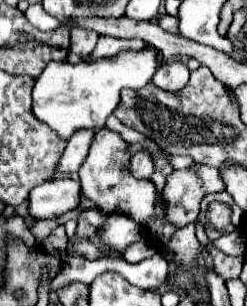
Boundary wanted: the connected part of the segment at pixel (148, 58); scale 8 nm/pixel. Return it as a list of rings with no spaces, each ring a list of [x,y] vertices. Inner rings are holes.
[[[153,48],[139,52],[125,50],[113,58],[101,58],[95,62],[49,62],[33,86],[33,114],[57,132],[61,140],[69,140],[79,130],[97,132],[105,126],[107,116],[119,104],[121,88],[145,86],[157,68],[157,54]]]

